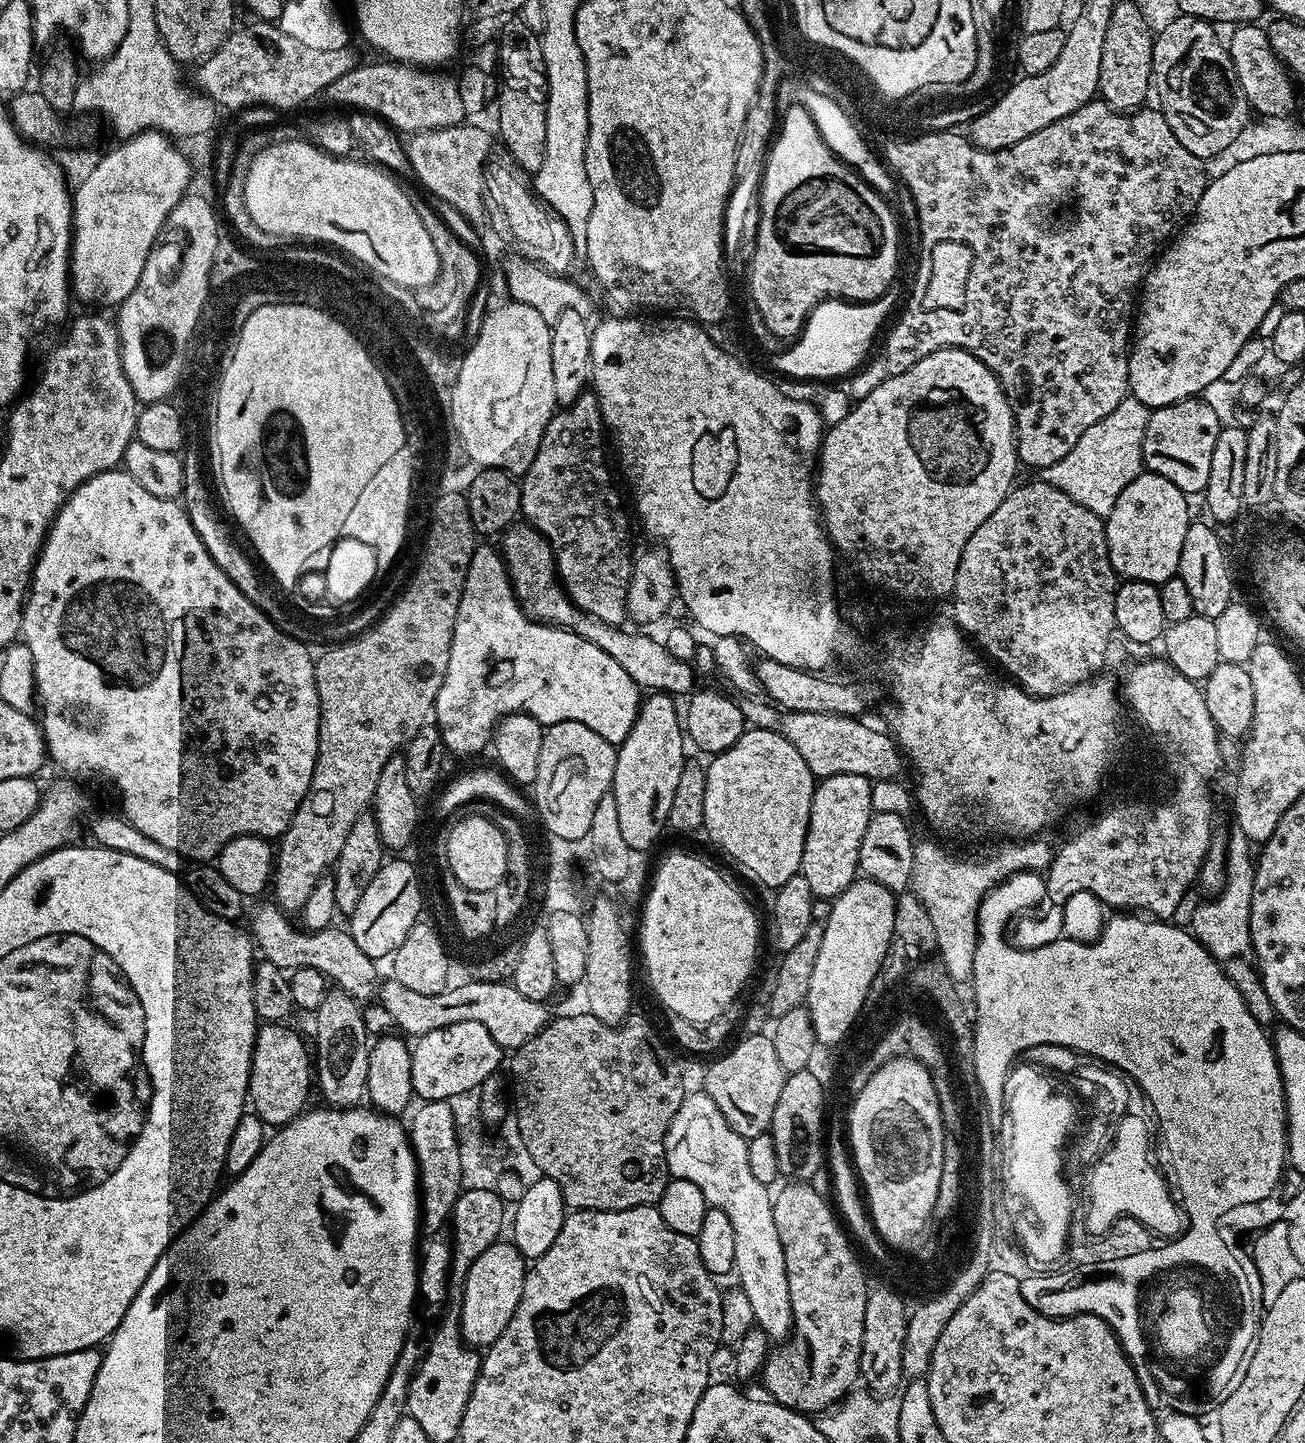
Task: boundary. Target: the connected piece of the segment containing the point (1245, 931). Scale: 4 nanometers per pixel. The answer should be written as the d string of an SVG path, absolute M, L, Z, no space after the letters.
M1231 823L1228 829L1226 882L1223 890L1196 908L1190 925L1195 939L1221 962L1244 958L1251 953L1250 903L1253 902L1253 882L1256 877L1254 854L1250 852L1252 842L1246 838L1242 826Z

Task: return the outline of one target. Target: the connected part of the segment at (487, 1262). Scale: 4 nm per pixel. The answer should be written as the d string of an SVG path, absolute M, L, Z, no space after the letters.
M497 1242L482 1250L482 1254L474 1257L469 1264L472 1265L464 1276L464 1301L460 1304L458 1323L465 1345L484 1350L497 1340L502 1330L506 1330L510 1318L514 1318L514 1310L518 1310L518 1302L522 1298L526 1261L515 1244Z

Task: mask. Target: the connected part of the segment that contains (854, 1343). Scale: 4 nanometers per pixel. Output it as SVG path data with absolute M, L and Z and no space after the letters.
M811 1183L785 1184L788 1185L780 1193L775 1193L772 1209L774 1226L778 1226L778 1238L782 1242L782 1254L786 1258L786 1282L790 1292L794 1335L791 1337L793 1340L789 1348L776 1346L769 1351L768 1360L764 1363L762 1381L764 1380L765 1390L769 1392L767 1395L775 1403L801 1414L819 1414L829 1406L843 1401L848 1394L844 1392L850 1391L852 1383L860 1380L862 1330L866 1318L866 1298L870 1280L864 1277L864 1268L856 1261L856 1256L844 1237L845 1229L833 1205L828 1205L811 1188Z

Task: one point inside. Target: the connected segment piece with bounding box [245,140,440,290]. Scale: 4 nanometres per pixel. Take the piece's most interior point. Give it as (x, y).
(292, 189)

